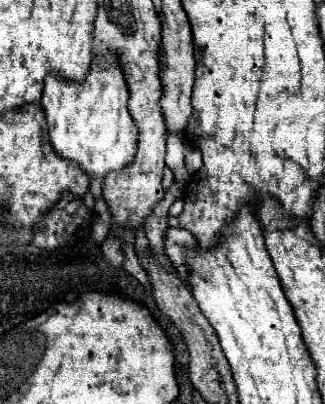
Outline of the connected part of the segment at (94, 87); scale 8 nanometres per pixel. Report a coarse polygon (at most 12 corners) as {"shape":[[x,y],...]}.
{"shape":[[114,53],[80,83],[48,75],[56,153],[90,177],[134,159],[138,127]]}

